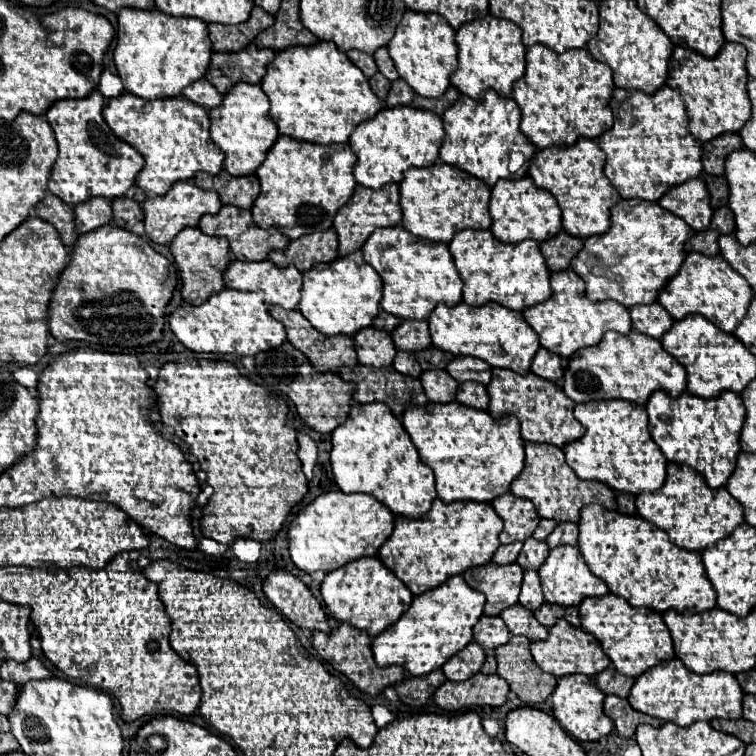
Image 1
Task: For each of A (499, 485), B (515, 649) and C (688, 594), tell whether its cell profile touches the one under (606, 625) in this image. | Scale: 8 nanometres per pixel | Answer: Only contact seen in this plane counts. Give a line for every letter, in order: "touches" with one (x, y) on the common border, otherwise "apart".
A: apart
B: apart
C: touches (635, 606)

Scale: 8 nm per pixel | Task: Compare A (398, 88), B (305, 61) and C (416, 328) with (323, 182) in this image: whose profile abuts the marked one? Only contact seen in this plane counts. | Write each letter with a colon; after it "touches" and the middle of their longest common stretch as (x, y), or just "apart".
A: apart
B: touches (312, 142)
C: apart

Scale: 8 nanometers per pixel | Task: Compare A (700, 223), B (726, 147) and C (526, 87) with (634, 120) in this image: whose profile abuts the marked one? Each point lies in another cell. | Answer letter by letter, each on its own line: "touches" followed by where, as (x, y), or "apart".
A: touches (679, 184)
B: touches (701, 160)
C: touches (612, 114)

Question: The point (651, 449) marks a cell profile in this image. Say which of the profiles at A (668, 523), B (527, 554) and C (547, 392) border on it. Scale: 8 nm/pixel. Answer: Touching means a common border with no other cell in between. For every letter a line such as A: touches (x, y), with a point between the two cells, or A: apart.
A: touches (660, 487)
B: apart
C: touches (580, 424)

